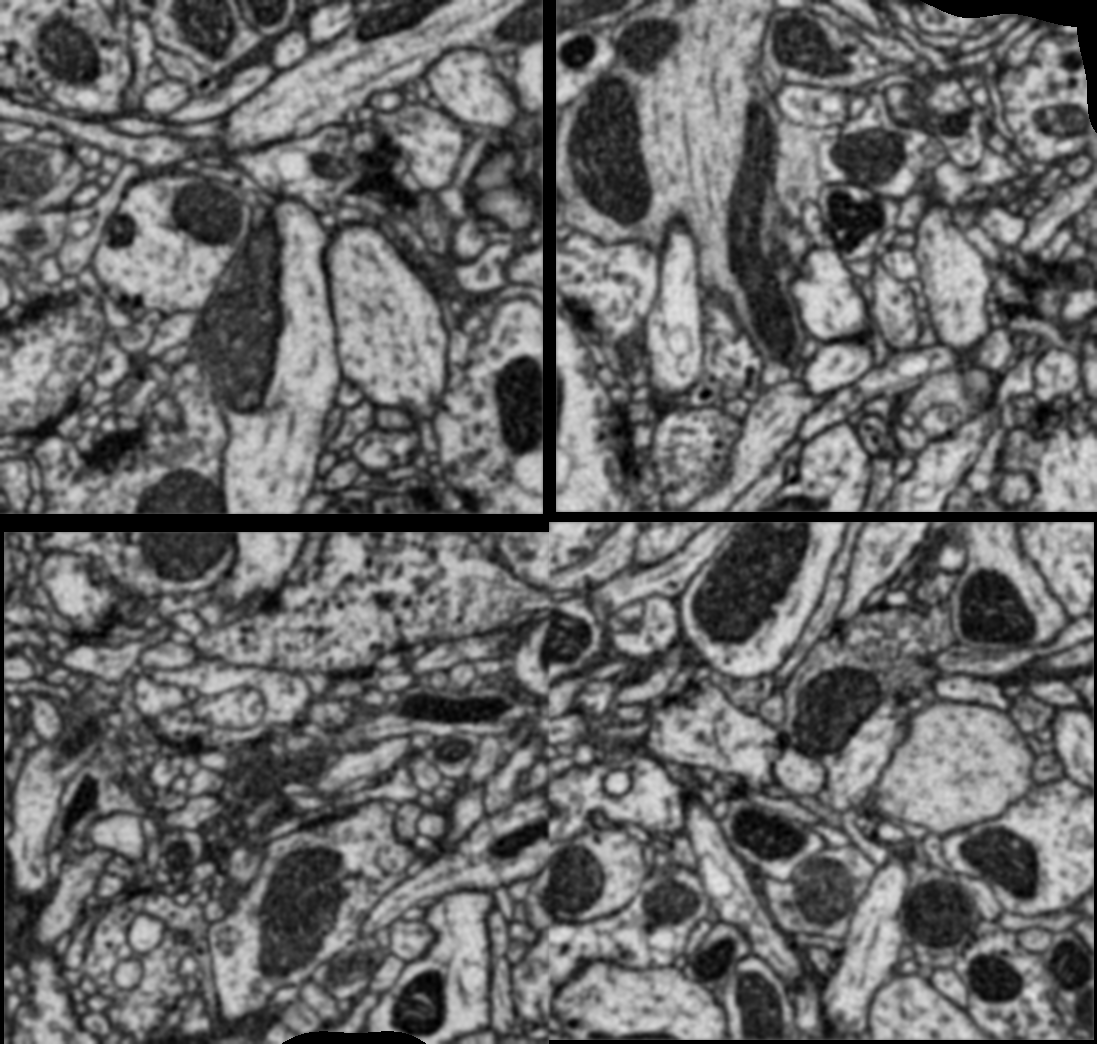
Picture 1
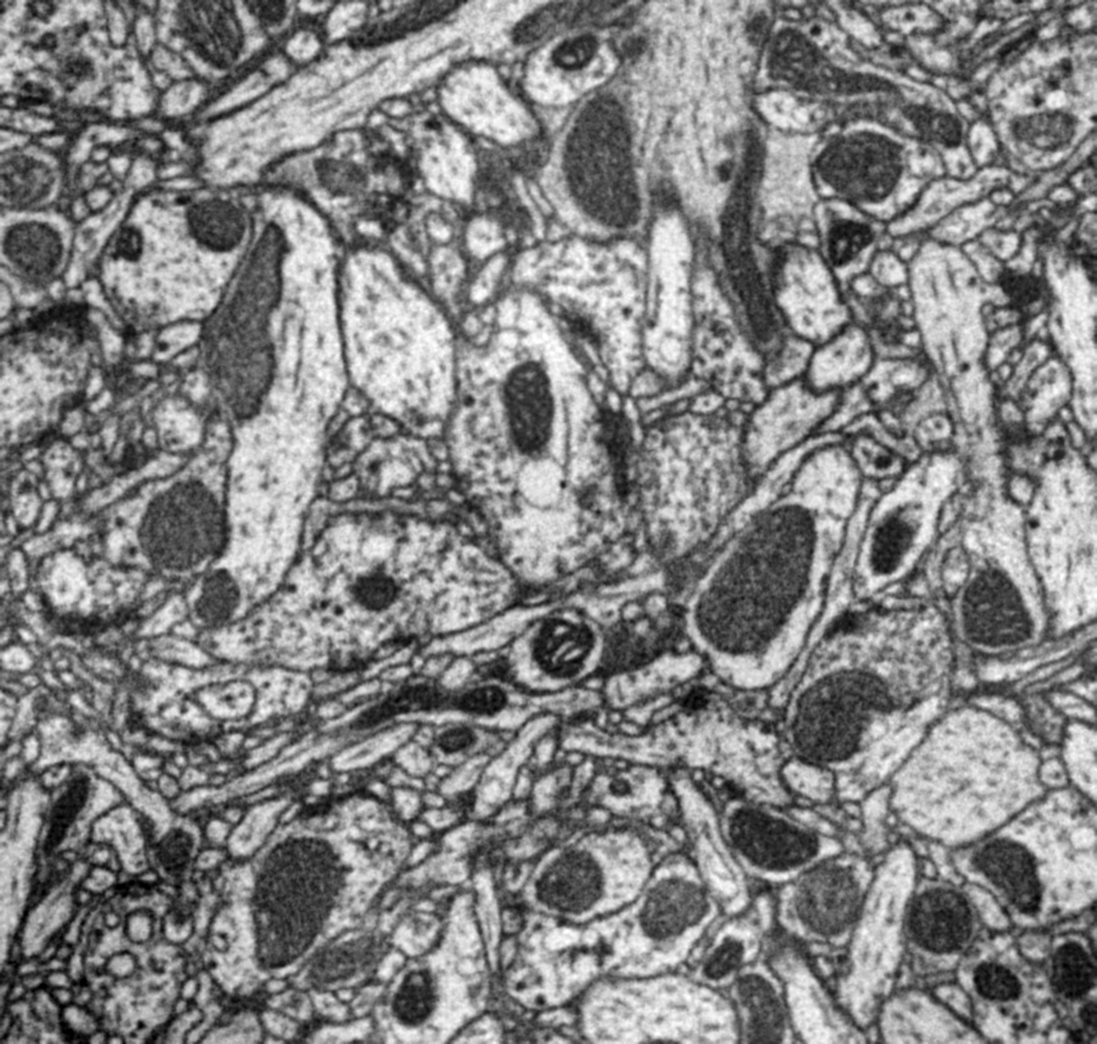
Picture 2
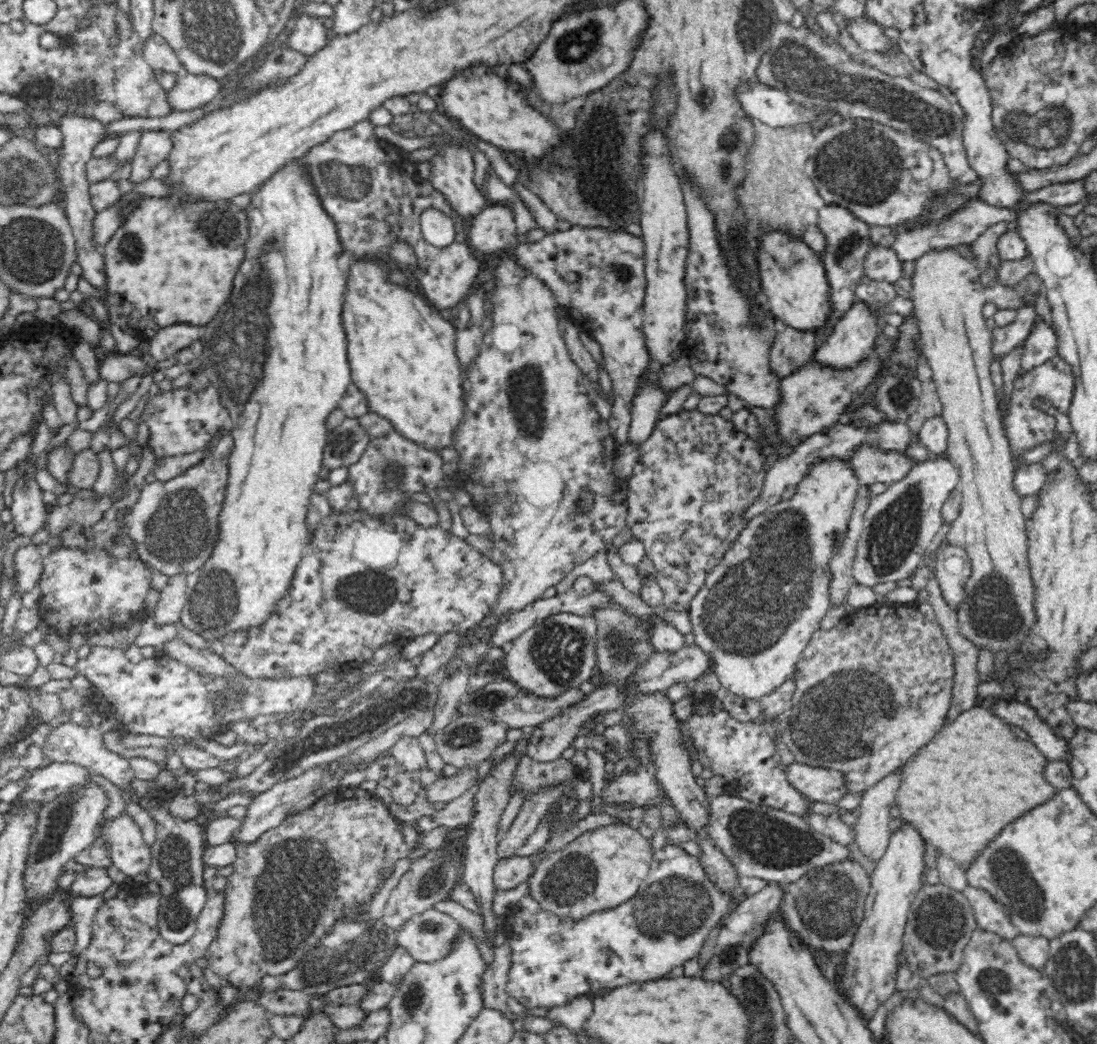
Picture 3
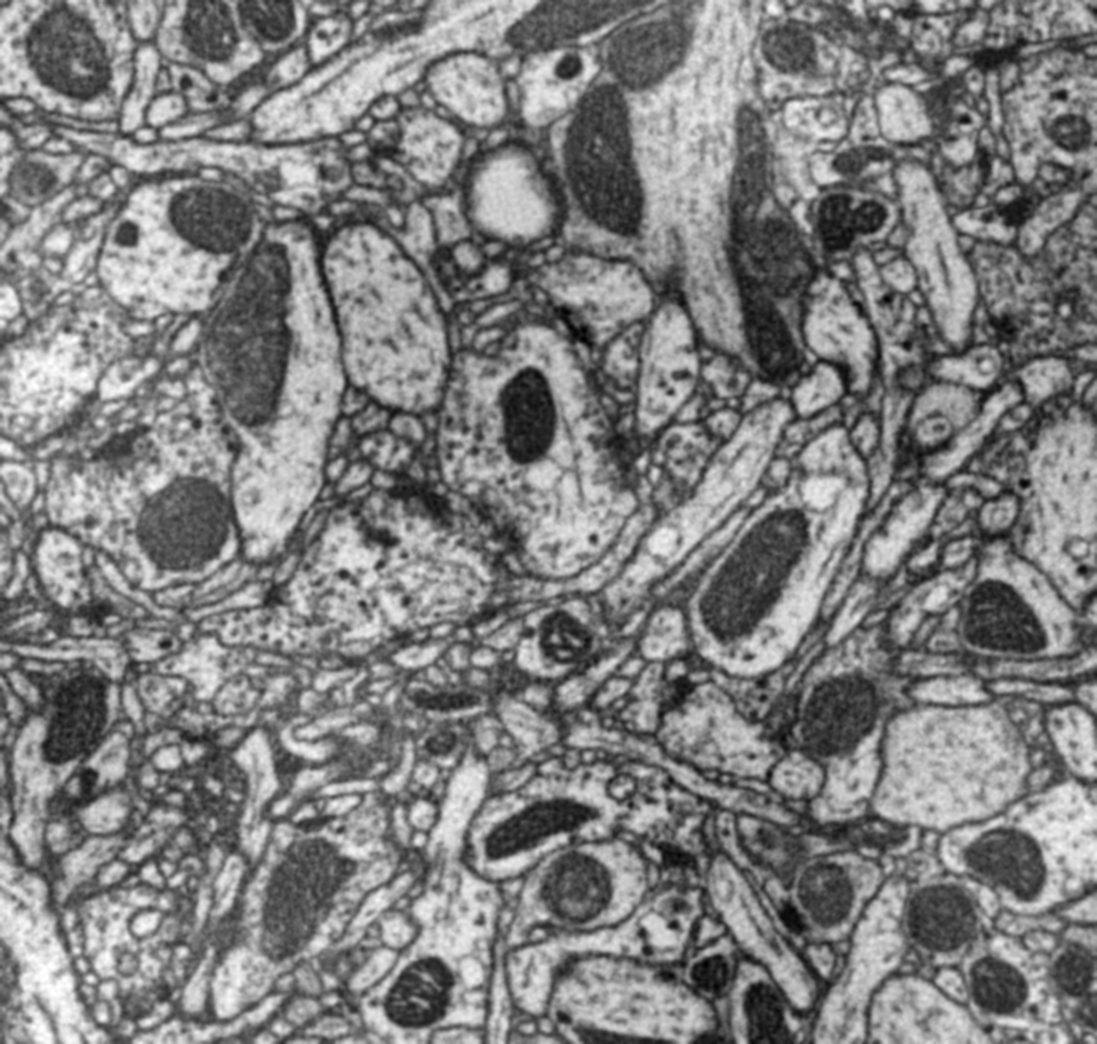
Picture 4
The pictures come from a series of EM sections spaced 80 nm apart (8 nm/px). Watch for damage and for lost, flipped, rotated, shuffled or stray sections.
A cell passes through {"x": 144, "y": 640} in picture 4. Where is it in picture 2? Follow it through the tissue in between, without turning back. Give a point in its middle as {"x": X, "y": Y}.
{"x": 169, "y": 648}

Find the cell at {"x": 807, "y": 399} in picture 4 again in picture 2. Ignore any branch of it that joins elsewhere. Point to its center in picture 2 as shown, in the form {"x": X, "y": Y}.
{"x": 834, "y": 368}

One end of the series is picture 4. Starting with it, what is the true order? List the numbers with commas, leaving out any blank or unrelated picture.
4, 1, 2, 3

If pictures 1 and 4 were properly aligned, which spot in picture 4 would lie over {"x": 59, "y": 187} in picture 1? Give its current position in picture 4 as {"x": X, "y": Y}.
{"x": 65, "y": 195}

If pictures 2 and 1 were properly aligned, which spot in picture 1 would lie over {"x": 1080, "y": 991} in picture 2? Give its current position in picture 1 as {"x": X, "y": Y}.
{"x": 1077, "y": 986}

